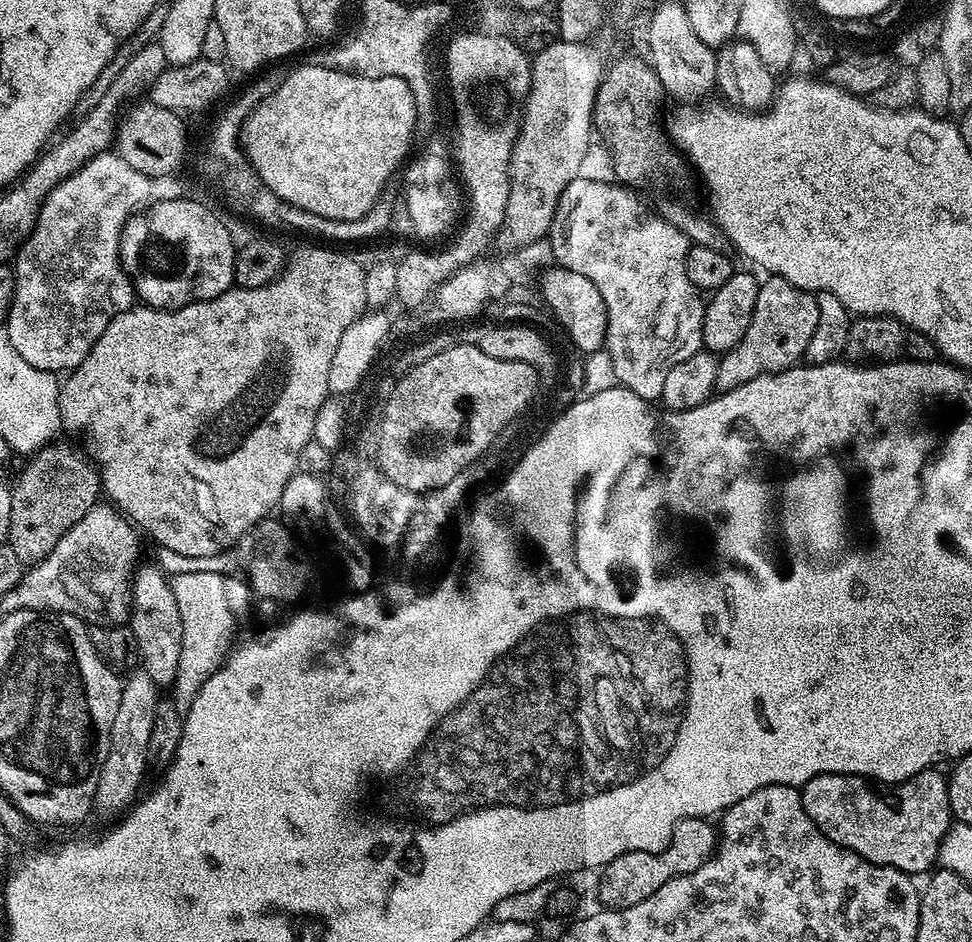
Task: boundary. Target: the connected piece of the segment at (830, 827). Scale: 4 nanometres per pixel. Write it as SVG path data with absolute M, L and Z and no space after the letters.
M935 767L926 768L908 780L901 780L884 790L881 796L872 789L875 787L863 775L842 772L817 772L814 778L803 781L798 791L806 814L810 814L814 826L818 826L820 833L830 838L830 842L834 842L839 848L857 852L872 864L917 874L916 872L924 872L931 864L937 863L940 844L953 819L952 809L948 806L948 781L943 771L936 771L940 770Z

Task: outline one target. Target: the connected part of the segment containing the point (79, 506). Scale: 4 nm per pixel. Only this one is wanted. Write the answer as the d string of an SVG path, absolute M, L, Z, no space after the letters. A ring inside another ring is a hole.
M48 444L45 448L40 448L32 456L32 461L20 472L20 477L16 480L16 485L10 491L10 524L7 528L7 539L12 548L24 562L39 562L54 550L54 546L62 538L62 534L72 528L83 518L87 512L91 512L97 507L99 497L102 492L100 474L97 467L89 460L84 460L84 456L72 444Z

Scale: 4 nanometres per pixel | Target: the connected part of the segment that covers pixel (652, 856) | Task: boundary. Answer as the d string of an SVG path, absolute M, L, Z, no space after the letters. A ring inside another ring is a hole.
M689 816L680 820L672 830L666 847L660 852L627 852L603 865L600 876L600 900L605 909L638 906L654 890L662 890L666 882L698 870L712 855L718 839L715 829L707 819ZM604 872L604 873L603 873Z

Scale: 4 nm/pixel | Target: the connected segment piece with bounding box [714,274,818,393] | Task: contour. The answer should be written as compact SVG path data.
M769 275L767 279L768 281L765 279L761 283L756 295L754 314L750 314L750 326L746 326L746 334L742 334L740 341L729 352L719 357L714 387L717 393L729 392L759 376L770 376L773 372L791 368L805 355L808 336L814 333L814 328L818 324L818 306L815 295L807 288L794 286L778 275Z

